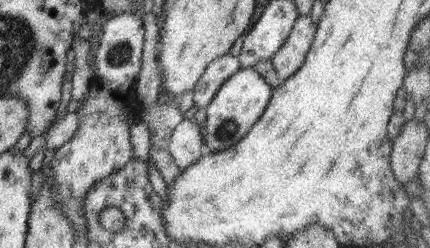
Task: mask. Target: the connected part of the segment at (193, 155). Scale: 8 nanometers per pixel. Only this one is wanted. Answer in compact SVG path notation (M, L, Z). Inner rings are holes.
M186 119L177 124L172 131L166 150L182 170L194 164L202 156L202 146L200 126L194 119Z

